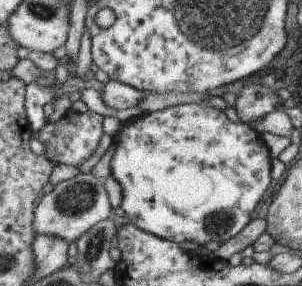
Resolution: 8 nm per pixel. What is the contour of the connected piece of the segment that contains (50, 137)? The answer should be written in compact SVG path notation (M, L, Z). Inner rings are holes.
M85 111L84 113L68 112L59 120L47 121L37 132L38 139L43 143L47 160L54 164L69 164L79 166L87 158L99 142L103 134L101 122L103 118L97 113Z

